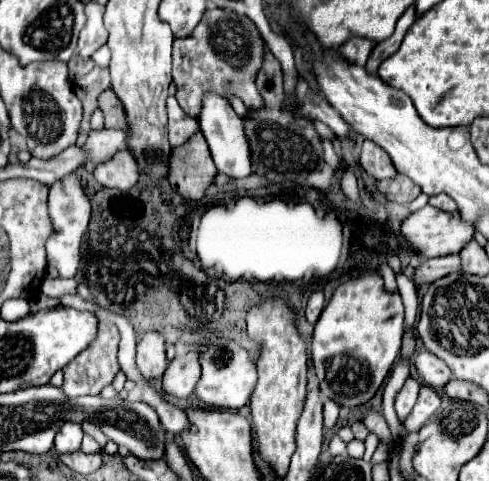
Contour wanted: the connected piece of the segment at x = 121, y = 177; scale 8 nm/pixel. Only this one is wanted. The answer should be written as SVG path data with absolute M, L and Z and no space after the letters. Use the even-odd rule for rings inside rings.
M123 150L123 152L117 152L111 160L97 164L93 176L101 186L129 190L137 182L139 170L137 170L137 164L135 164L131 152Z

